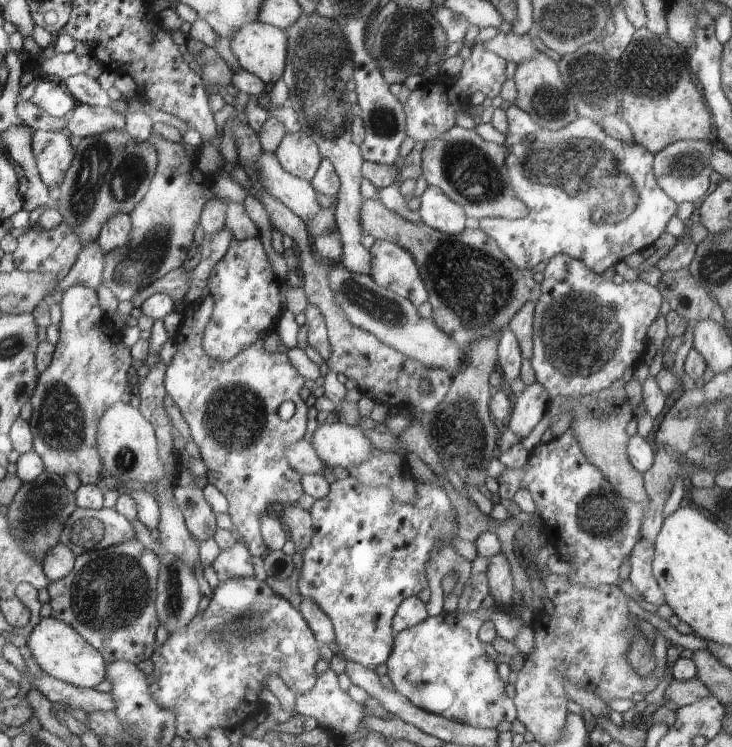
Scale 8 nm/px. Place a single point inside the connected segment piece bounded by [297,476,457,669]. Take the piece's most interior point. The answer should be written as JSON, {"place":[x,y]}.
{"place":[368,554]}

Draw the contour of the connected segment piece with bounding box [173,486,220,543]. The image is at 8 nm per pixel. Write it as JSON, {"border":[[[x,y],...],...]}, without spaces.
{"border":[[[176,486],[173,492],[175,502],[184,514],[185,526],[189,528],[193,538],[198,543],[213,538],[218,530],[217,521],[220,517],[204,499],[203,490],[198,486]]]}

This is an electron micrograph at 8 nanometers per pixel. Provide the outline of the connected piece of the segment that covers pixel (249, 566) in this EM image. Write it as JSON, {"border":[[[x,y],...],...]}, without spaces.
{"border":[[[234,542],[226,551],[221,551],[211,565],[220,581],[233,577],[255,577],[252,558],[245,544]]]}

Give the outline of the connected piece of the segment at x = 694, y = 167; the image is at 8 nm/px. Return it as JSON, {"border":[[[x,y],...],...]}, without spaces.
{"border":[[[681,139],[666,146],[666,149],[656,154],[653,162],[658,186],[678,203],[693,202],[697,205],[708,195],[708,188],[710,188],[708,178],[712,174],[708,160],[712,160],[713,153],[714,146],[710,144],[710,140]]]}

